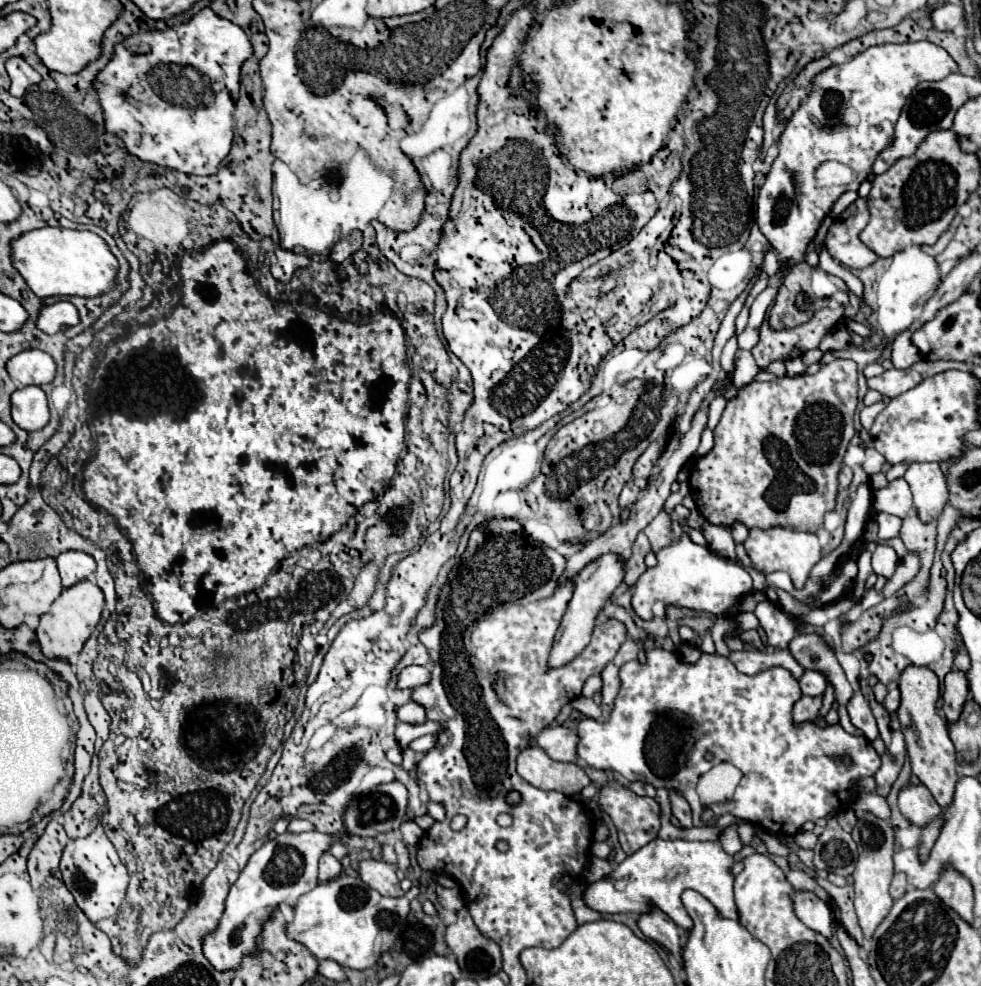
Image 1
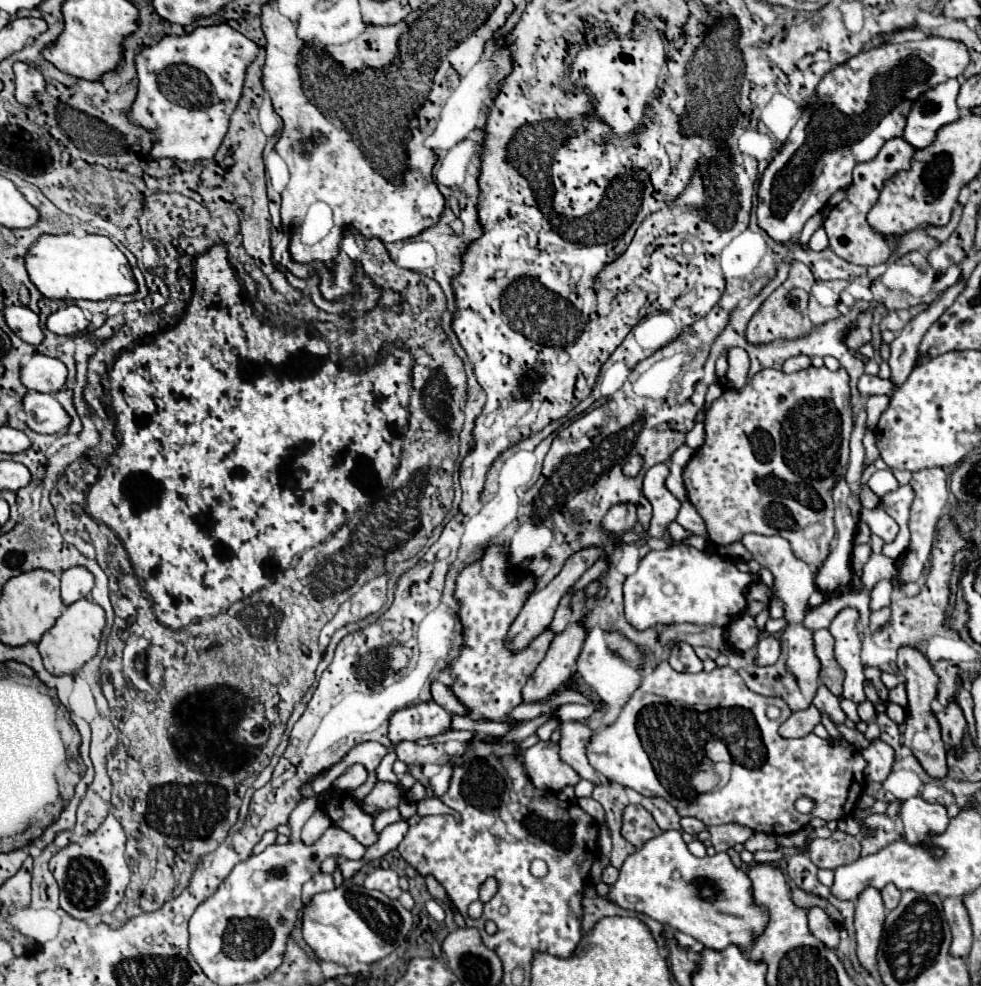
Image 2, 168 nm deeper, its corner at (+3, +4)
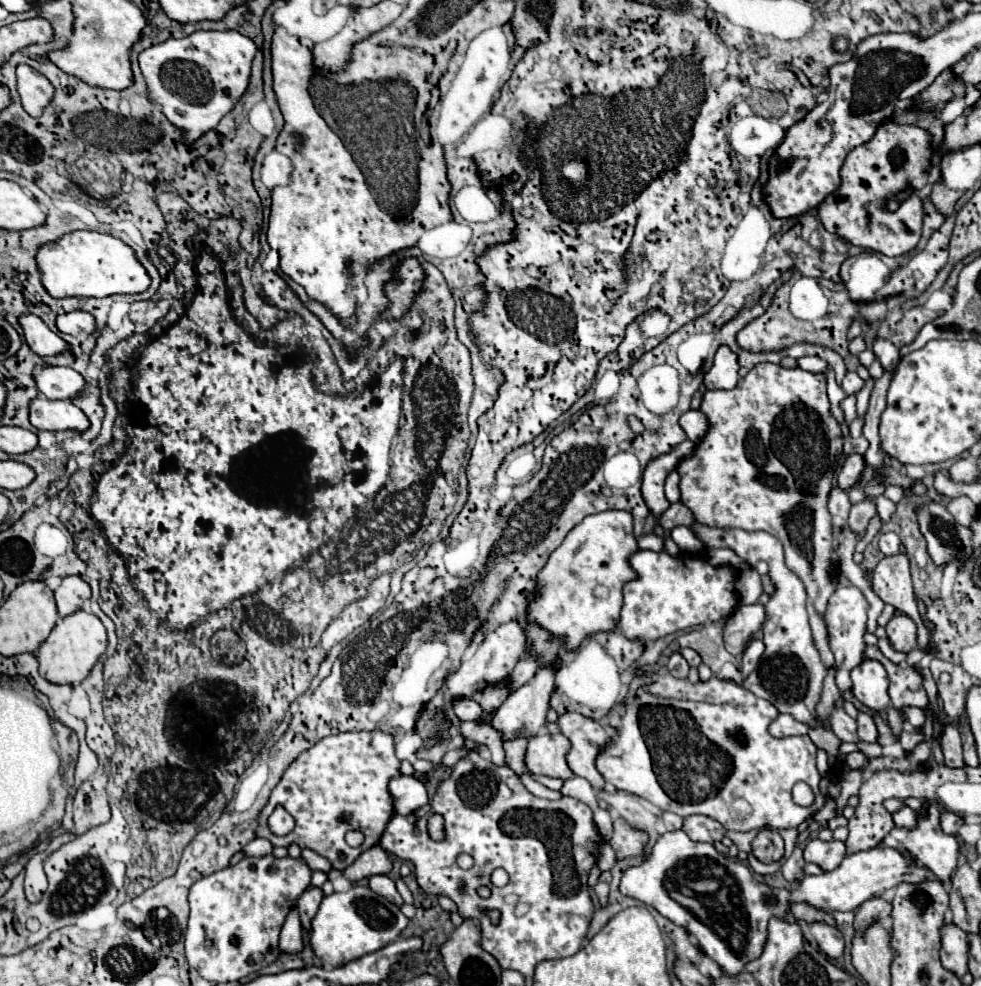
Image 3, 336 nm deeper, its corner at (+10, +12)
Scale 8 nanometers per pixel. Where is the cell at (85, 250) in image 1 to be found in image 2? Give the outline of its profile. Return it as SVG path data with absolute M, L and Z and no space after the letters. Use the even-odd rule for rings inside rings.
M41 234L25 254L25 268L37 290L53 300L105 300L107 296L133 294L137 290L125 254L107 236L99 234L83 238L73 234Z

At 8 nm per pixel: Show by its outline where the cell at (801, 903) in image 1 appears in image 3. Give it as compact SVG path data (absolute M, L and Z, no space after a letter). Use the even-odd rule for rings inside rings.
M810 924L810 932L818 944L818 948L832 960L840 958L844 952L844 938L838 928L828 924Z

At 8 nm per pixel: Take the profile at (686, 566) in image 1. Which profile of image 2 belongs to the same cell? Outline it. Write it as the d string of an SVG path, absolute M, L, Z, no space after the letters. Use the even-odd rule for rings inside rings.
M679 542L659 552L651 550L639 562L637 572L627 576L623 586L625 616L637 630L681 622L717 624L723 628L743 614L747 606L745 592L751 582L753 574L737 570L731 560Z

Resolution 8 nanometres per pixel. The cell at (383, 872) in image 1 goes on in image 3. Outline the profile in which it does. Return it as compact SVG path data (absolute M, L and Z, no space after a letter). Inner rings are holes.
M372 876L372 878L370 878L370 888L372 888L378 896L386 898L388 902L392 902L392 904L396 904L396 906L402 906L402 904L404 904L402 896L398 894L398 890L396 890L396 886L394 886L394 880L390 880L388 876Z

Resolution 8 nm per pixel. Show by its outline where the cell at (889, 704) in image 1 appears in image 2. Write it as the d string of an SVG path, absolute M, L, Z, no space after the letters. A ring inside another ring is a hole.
M897 684L893 690L889 690L889 702L895 702L895 704L905 708L907 696L905 696L905 686L903 684Z

